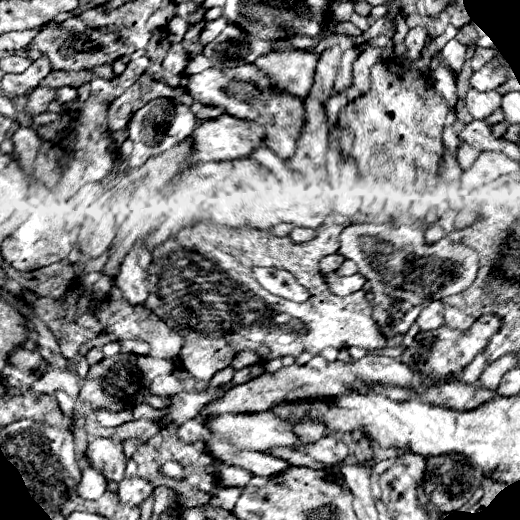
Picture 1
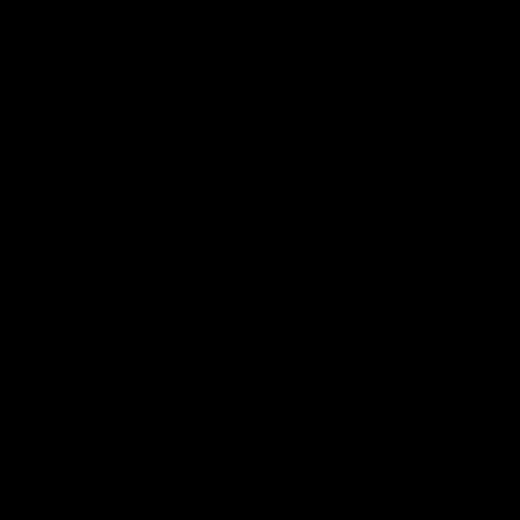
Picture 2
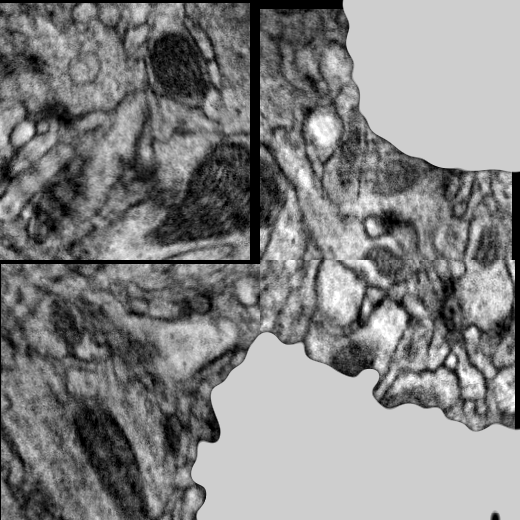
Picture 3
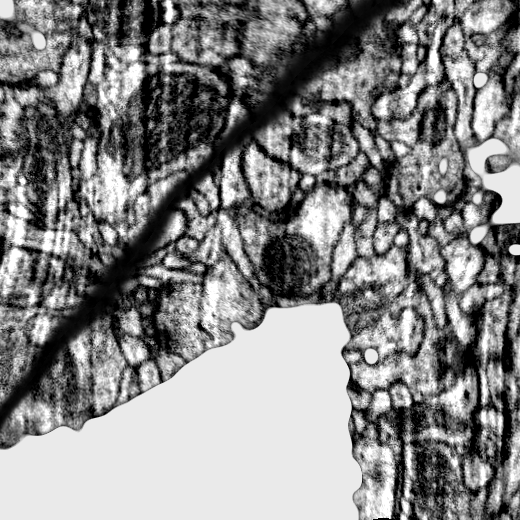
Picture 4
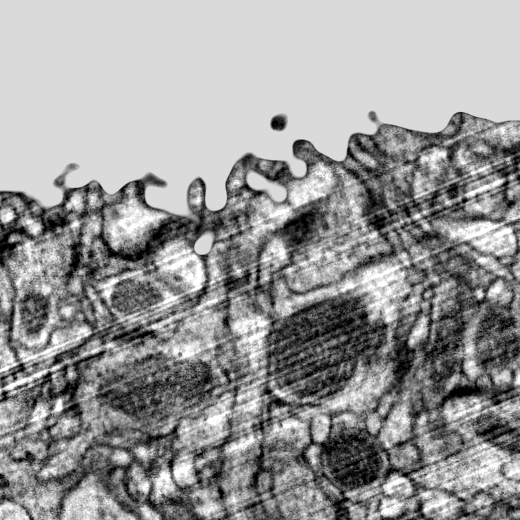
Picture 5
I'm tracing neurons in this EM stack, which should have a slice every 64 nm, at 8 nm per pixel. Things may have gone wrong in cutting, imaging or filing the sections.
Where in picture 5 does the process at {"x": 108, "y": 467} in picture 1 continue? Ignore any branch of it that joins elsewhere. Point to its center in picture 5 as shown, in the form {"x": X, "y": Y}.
{"x": 394, "y": 507}

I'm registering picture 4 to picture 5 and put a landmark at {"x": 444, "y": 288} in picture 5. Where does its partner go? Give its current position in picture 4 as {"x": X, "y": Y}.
{"x": 58, "y": 187}

